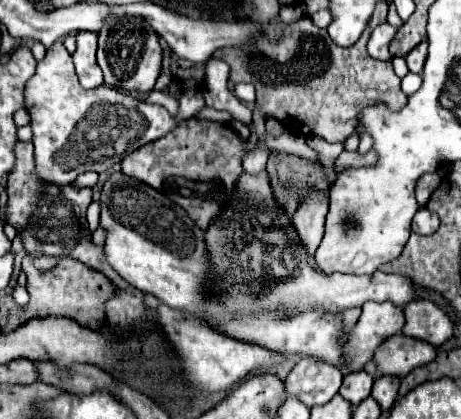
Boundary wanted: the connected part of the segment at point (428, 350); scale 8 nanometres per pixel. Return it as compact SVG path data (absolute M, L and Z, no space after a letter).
M398 333L398 335L392 335L392 339L386 339L374 351L374 357L372 357L374 377L380 377L380 375L406 377L416 367L422 367L434 361L434 357L436 357L436 349L432 345Z

